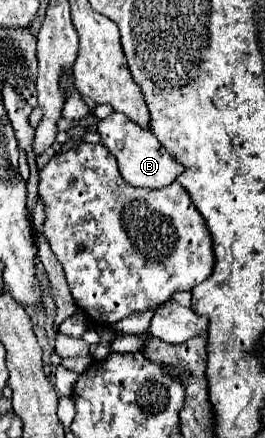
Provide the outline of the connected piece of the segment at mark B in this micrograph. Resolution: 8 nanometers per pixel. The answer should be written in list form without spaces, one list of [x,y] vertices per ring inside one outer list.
[[[113,113],[97,123],[97,131],[101,135],[101,143],[111,151],[111,155],[119,163],[119,173],[125,179],[125,183],[133,187],[147,187],[147,189],[159,189],[175,181],[175,177],[181,173],[181,165],[165,151],[165,147],[159,143],[159,139],[149,131],[141,129],[137,123],[129,121],[123,113]]]

